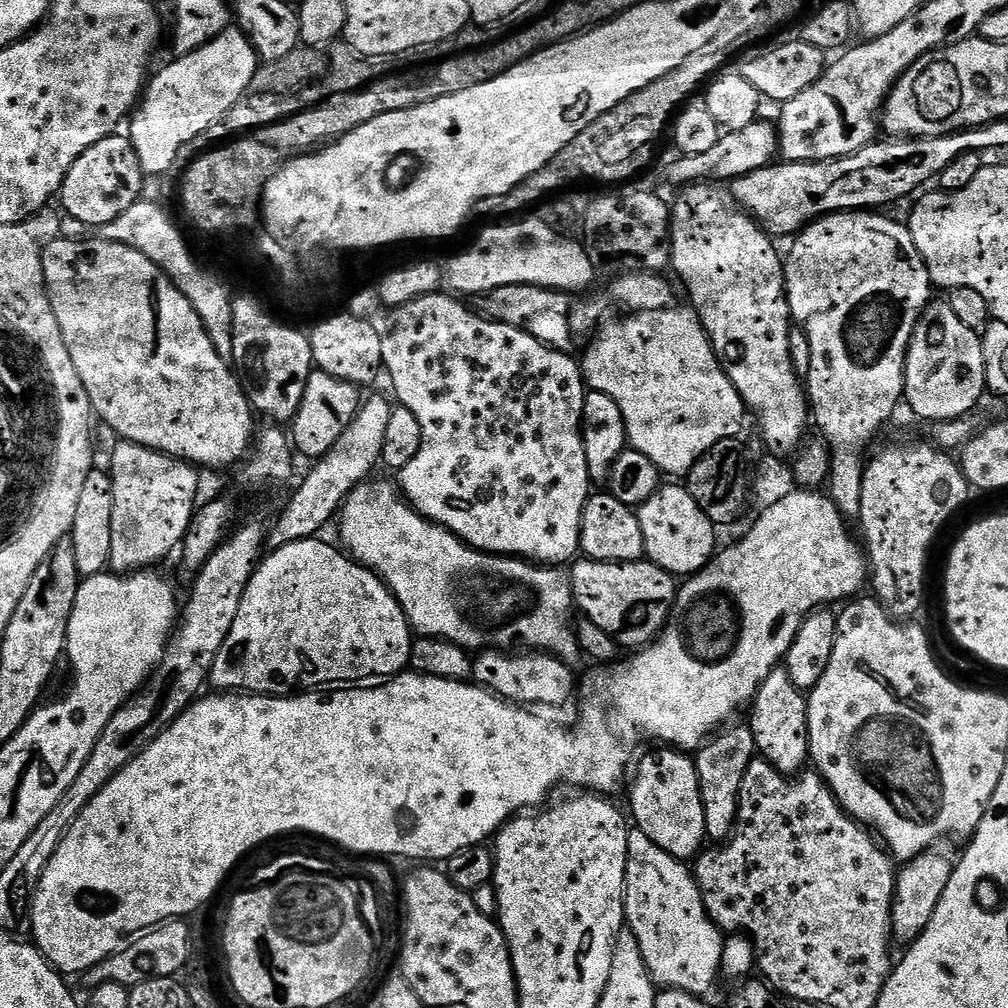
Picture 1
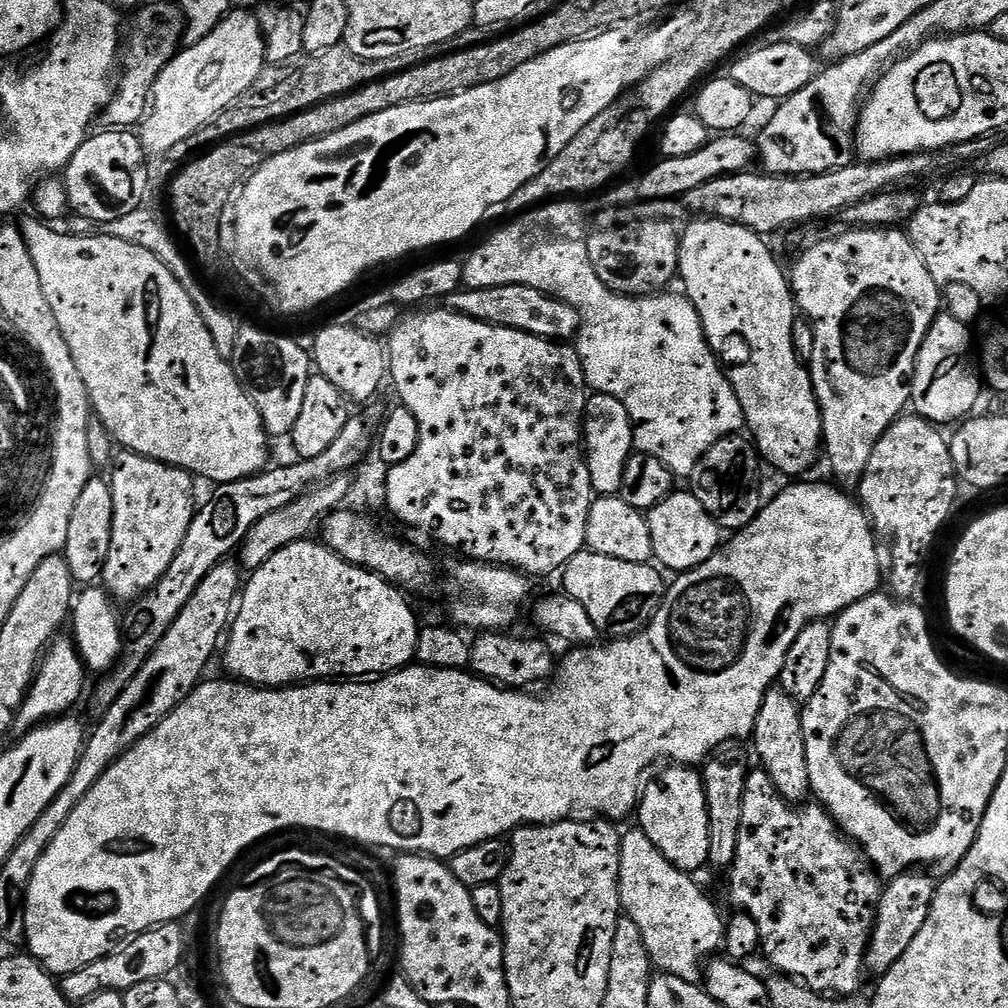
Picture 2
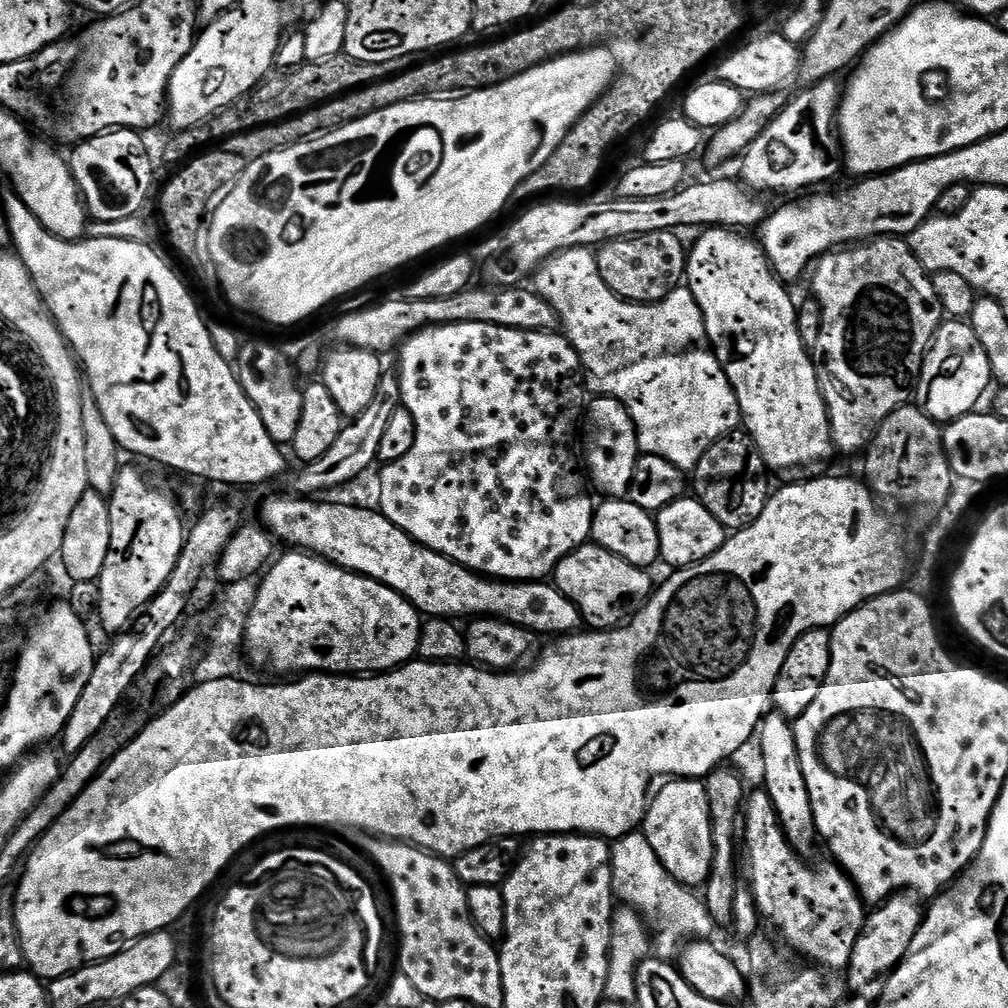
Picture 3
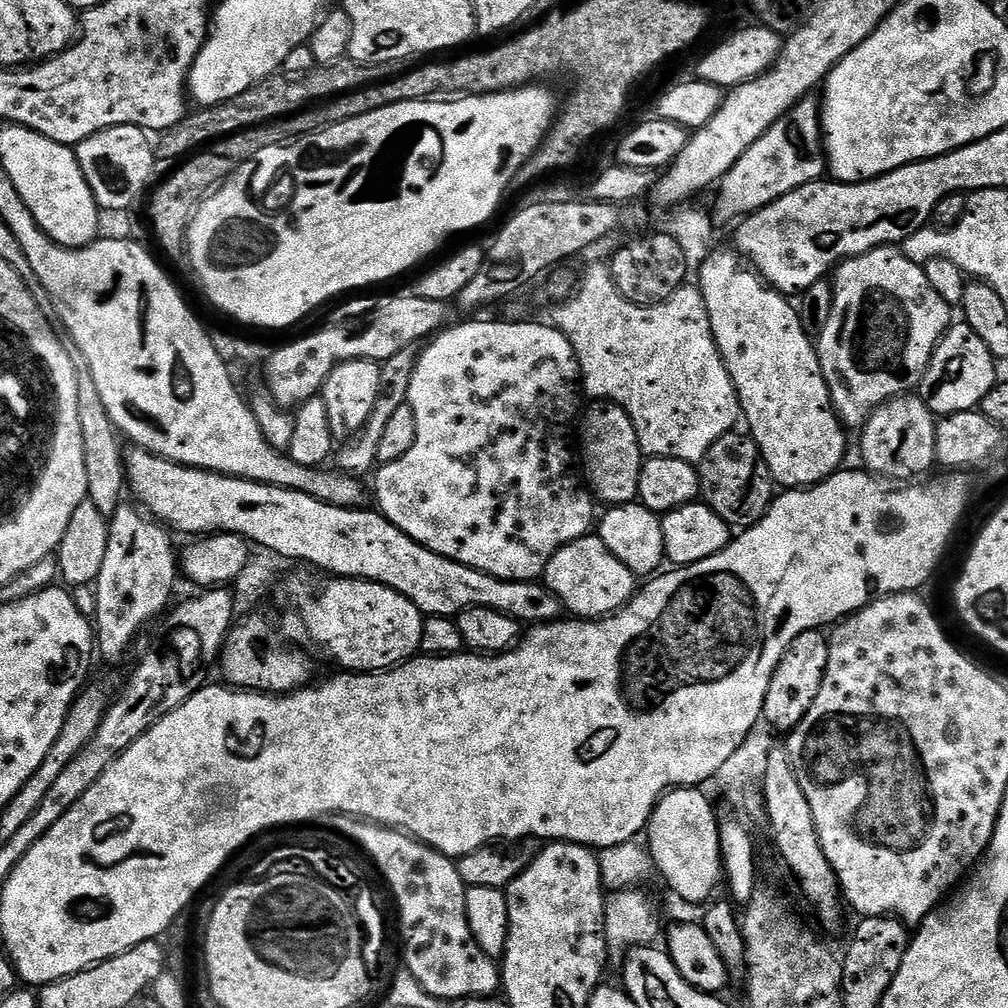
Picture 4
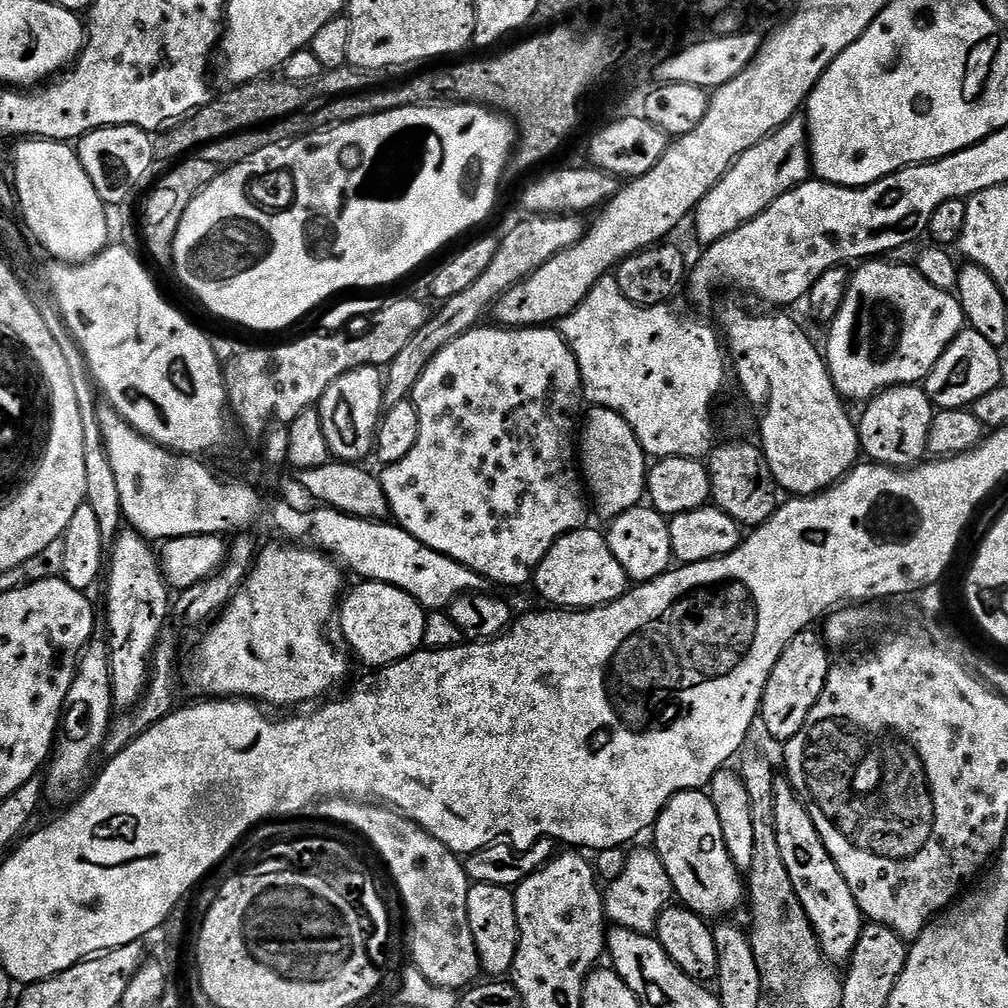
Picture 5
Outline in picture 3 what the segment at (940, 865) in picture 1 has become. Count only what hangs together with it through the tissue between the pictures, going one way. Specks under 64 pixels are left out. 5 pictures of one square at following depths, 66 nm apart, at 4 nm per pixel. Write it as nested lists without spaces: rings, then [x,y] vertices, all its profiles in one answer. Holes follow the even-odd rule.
[[[907,891],[898,892],[865,915],[864,929],[858,942],[854,942],[854,954],[850,954],[846,969],[846,983],[853,997],[861,996],[864,1000],[879,1001],[880,995],[886,990],[888,979],[908,956],[910,946],[924,920],[925,909],[922,904],[920,908],[919,903],[921,901],[915,895]]]

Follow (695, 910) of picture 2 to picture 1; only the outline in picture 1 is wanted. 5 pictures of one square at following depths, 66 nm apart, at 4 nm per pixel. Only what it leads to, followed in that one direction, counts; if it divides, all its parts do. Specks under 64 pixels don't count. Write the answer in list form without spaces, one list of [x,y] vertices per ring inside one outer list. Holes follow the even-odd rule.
[[[638,830],[629,831],[628,857],[626,858],[626,882],[624,883],[624,918],[627,931],[638,938],[642,958],[648,972],[661,989],[677,988],[691,996],[707,997],[708,991],[721,975],[722,946],[726,936],[708,916],[702,902],[700,887],[696,885],[693,869],[685,861],[676,860],[662,846],[654,846],[646,834]]]

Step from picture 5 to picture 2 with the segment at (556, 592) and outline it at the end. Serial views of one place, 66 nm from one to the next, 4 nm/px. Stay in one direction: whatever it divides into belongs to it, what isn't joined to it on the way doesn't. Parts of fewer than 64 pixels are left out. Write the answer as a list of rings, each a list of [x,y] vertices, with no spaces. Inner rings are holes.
[[[585,550],[574,554],[562,569],[562,592],[586,609],[590,622],[594,622],[596,629],[605,637],[632,636],[651,622],[654,601],[663,597],[666,591],[666,580],[660,575],[661,569],[651,563],[622,562],[622,558],[610,558],[606,554]]]

